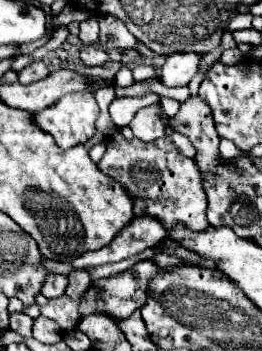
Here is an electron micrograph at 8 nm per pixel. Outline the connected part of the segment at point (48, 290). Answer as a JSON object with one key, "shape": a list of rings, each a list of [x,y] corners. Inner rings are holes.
{"shape":[[[49,274],[43,288],[41,288],[41,294],[45,298],[57,298],[65,292],[67,288],[67,276],[61,276],[61,274]]]}

